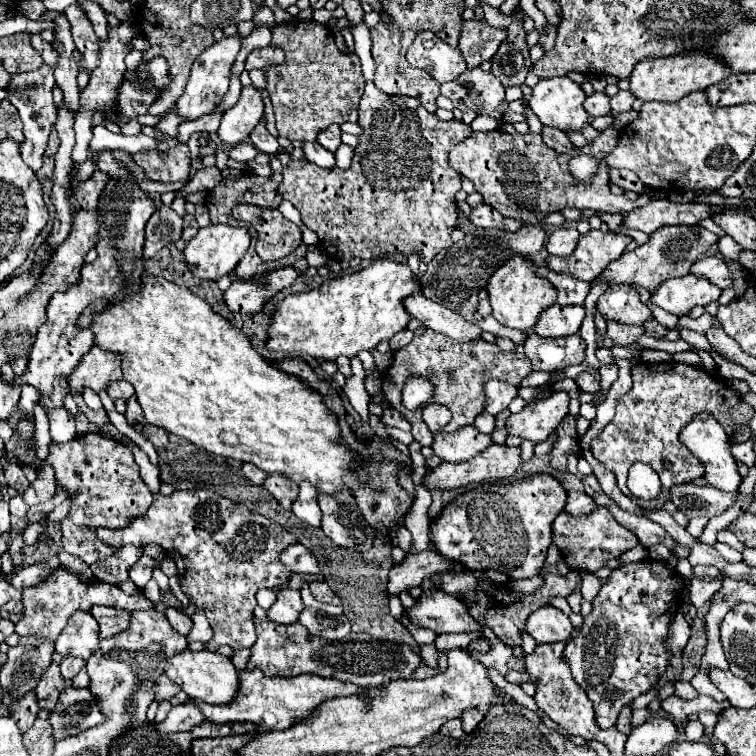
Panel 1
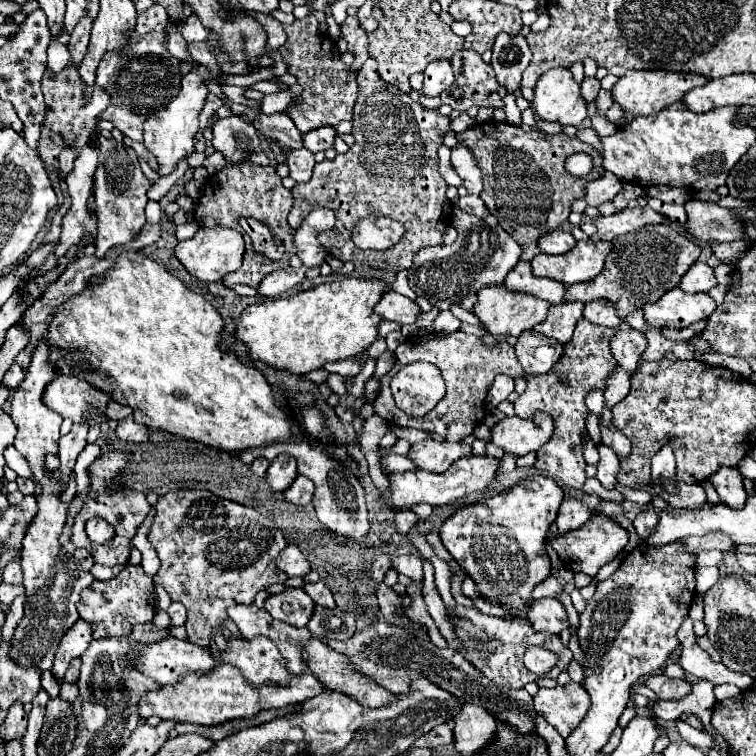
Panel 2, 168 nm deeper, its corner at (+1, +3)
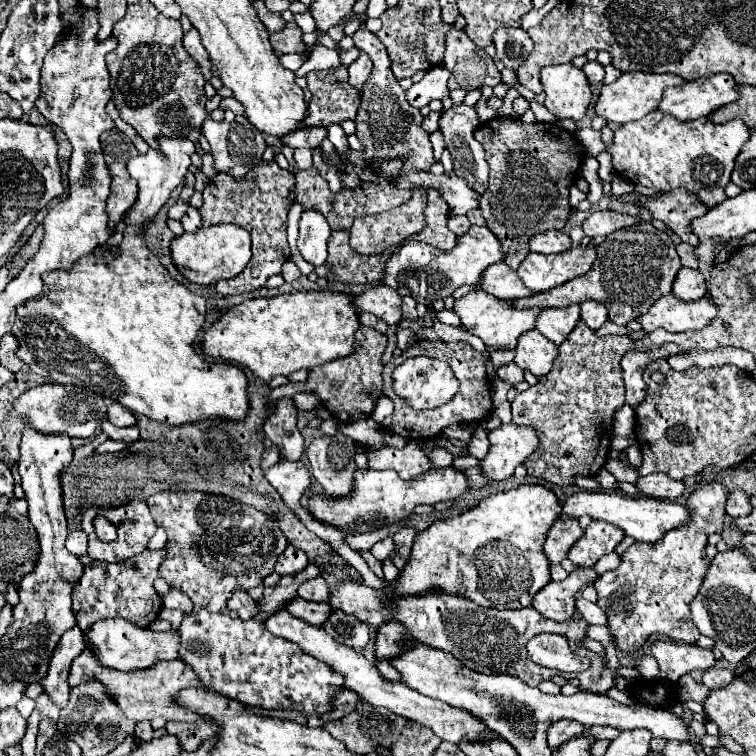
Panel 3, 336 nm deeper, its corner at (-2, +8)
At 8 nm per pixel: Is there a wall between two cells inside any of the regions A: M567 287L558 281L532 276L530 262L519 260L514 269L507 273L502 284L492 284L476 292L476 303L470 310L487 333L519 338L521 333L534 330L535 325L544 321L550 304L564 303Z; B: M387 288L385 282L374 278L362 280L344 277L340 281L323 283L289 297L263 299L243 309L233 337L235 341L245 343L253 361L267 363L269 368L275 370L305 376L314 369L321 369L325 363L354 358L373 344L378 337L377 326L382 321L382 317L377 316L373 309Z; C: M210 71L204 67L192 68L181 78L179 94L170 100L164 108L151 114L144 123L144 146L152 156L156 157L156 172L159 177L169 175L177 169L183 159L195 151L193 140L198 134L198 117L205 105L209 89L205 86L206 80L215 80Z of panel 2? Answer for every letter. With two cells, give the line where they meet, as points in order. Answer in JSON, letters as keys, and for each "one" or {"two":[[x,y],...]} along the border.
{"A":{"two":[[502,283],[509,291],[537,296],[549,304]]},"B":"one","C":"one"}

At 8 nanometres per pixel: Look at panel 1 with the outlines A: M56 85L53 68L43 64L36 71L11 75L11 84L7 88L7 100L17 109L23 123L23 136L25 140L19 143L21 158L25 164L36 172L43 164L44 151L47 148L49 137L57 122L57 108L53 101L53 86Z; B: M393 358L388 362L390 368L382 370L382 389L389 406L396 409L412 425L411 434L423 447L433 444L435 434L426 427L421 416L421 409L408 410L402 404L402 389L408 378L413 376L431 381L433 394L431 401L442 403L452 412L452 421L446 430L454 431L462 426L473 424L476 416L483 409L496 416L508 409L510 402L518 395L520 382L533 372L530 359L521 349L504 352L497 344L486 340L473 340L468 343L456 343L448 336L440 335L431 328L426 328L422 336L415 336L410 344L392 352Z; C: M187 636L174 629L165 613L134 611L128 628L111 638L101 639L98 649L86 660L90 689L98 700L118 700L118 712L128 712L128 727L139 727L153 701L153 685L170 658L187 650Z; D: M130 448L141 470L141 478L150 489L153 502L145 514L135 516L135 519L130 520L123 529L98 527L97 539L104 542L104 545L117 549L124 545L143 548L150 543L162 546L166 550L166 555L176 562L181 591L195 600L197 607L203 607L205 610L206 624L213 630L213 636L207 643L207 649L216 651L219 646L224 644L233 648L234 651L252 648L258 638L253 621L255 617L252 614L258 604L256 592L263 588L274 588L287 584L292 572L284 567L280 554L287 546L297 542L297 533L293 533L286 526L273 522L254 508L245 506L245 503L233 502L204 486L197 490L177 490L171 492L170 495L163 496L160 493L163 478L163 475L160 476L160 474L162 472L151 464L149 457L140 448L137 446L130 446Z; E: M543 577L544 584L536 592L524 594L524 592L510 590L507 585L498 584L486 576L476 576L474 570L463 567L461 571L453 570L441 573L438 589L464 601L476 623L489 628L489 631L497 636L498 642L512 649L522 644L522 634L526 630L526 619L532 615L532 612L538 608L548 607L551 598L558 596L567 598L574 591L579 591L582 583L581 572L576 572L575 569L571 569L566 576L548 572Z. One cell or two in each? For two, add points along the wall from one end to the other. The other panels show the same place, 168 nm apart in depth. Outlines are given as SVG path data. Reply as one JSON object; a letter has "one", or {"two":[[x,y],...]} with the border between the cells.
{"A":"one","B":{"two":[[518,387],[512,385],[506,379],[488,379],[482,386],[485,408]]},"C":"one","D":"one","E":"one"}

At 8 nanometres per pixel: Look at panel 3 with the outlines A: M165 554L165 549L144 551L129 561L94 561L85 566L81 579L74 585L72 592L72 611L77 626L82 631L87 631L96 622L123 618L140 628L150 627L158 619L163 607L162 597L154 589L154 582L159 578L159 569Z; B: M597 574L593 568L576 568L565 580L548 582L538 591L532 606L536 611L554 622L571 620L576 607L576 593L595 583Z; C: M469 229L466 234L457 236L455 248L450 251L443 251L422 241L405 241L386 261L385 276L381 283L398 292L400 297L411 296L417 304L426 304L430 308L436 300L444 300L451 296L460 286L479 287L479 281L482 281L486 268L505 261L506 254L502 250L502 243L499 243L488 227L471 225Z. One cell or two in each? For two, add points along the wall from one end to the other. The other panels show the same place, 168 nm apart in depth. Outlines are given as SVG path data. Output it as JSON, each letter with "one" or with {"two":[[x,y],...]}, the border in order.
{"A":"one","B":"one","C":"one"}

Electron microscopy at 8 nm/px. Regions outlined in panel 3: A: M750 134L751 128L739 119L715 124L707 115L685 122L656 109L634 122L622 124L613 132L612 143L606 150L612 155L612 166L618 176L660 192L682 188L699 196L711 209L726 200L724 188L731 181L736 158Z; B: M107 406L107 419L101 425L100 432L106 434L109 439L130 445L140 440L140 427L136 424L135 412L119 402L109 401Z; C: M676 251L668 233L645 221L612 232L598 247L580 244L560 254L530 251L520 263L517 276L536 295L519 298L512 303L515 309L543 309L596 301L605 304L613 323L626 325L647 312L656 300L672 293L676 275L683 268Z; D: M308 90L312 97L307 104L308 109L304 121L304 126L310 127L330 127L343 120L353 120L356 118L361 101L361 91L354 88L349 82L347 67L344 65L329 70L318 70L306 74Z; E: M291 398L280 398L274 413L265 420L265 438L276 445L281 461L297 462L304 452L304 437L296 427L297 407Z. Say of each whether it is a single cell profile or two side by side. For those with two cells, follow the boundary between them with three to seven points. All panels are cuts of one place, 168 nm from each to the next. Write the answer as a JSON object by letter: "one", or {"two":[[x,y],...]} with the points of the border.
{"A":"one","B":{"two":[[107,418],[116,426],[135,424]]},"C":{"two":[[597,247],[596,255],[587,271],[578,277],[559,283],[555,287],[536,293]]},"D":"one","E":"one"}

